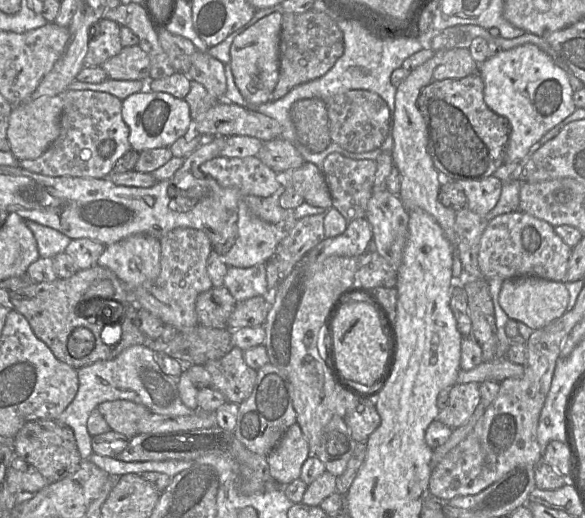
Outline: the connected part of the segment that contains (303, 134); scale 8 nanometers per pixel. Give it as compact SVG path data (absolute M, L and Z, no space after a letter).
M319 98L296 101L290 116L300 143L315 153L324 151L332 142L326 103Z

